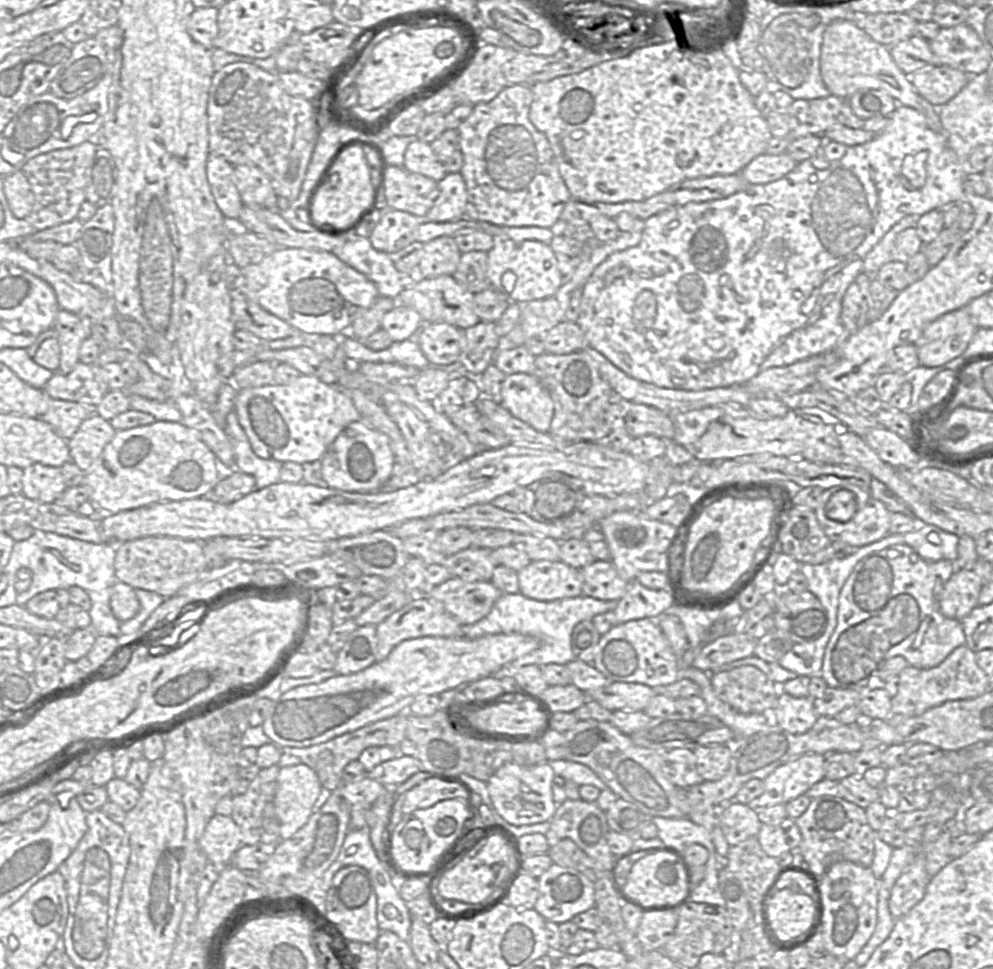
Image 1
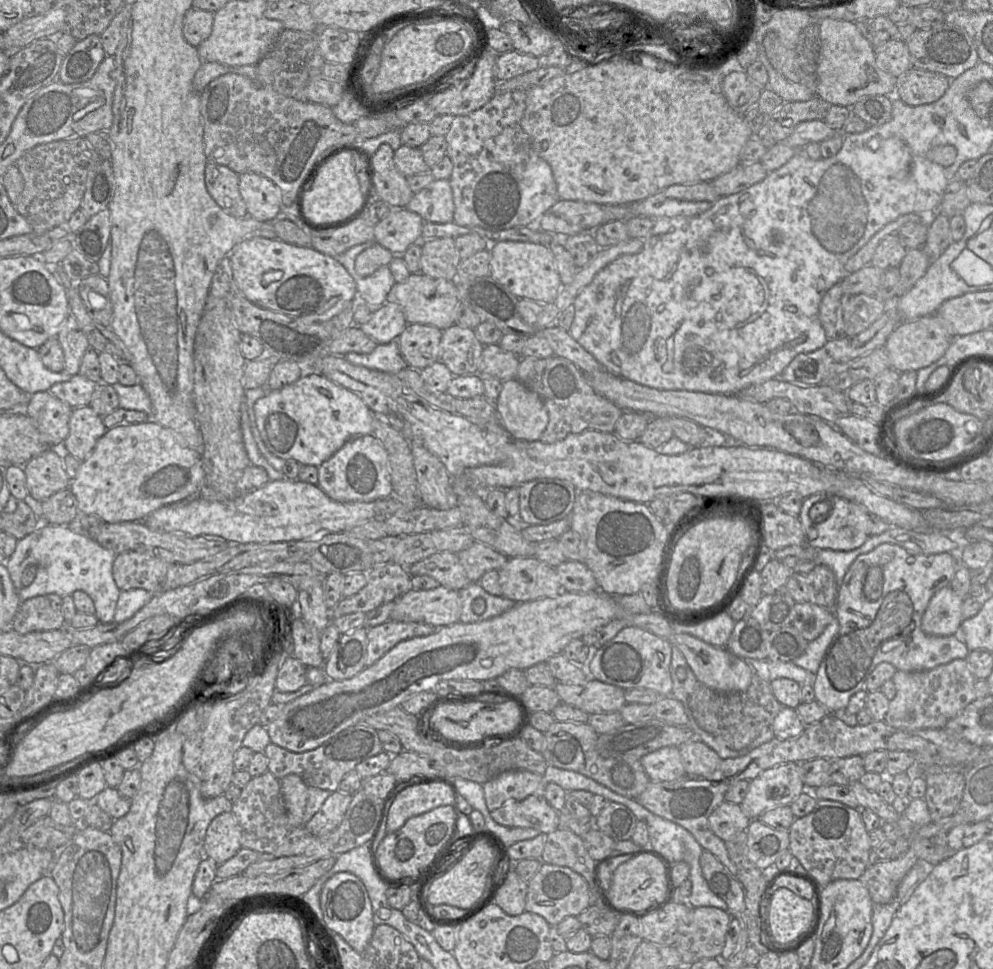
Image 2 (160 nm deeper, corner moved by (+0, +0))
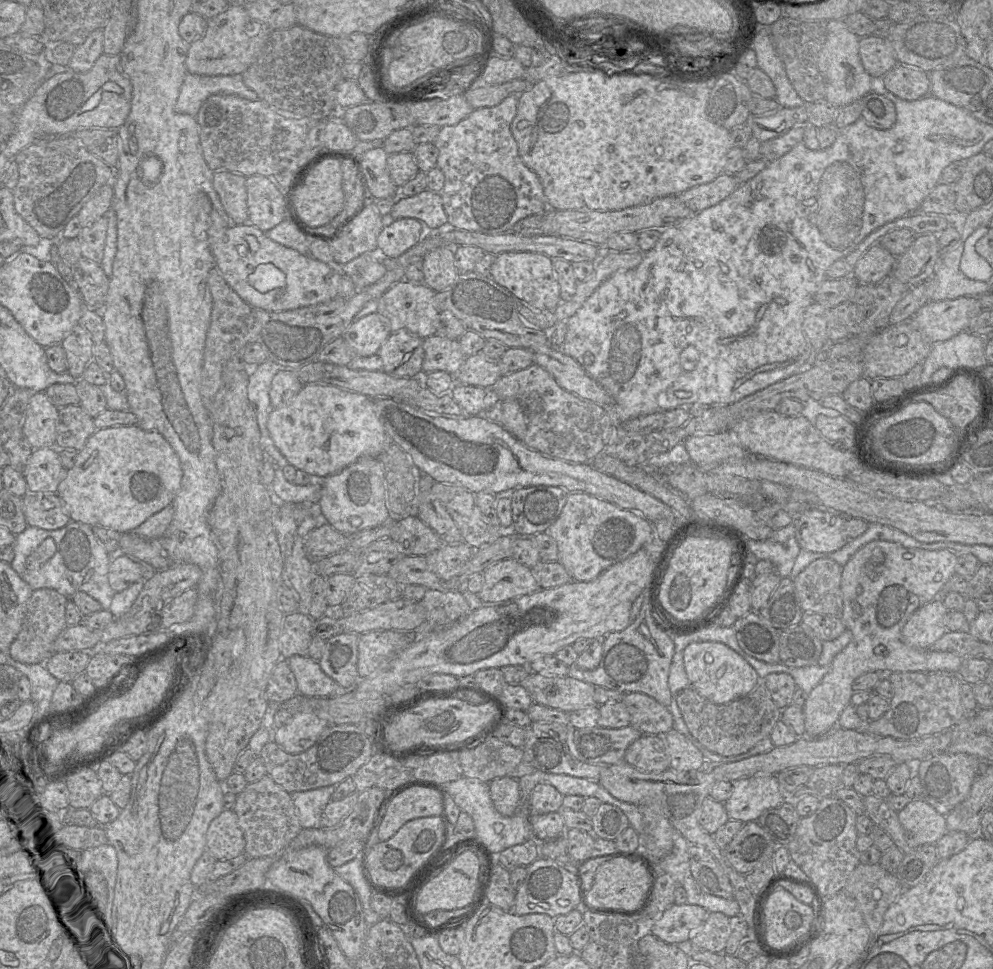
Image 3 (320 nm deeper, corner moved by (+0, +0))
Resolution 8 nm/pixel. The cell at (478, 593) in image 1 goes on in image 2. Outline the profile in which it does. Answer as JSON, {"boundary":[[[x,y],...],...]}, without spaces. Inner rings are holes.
{"boundary":[[[438,586],[432,590],[409,590],[395,600],[390,620],[418,622],[441,628],[459,621],[458,591]]]}

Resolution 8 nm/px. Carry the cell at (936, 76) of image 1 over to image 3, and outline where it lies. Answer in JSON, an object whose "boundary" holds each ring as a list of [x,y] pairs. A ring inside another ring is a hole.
{"boundary":[[[897,63],[882,77],[886,89],[903,100],[931,95],[929,74],[919,68]]]}

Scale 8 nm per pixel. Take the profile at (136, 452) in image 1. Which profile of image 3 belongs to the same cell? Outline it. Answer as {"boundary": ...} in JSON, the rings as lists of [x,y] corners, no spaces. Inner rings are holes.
{"boundary":[[[138,425],[114,426],[97,429],[87,439],[56,493],[63,500],[71,521],[125,533],[171,505],[182,477],[179,458],[162,435],[145,431]]]}

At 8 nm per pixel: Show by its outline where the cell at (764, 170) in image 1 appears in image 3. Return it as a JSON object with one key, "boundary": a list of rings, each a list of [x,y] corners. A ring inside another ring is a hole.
{"boundary":[[[721,174],[713,181],[698,185],[677,195],[694,212],[700,212],[727,198],[737,187],[733,174]]]}

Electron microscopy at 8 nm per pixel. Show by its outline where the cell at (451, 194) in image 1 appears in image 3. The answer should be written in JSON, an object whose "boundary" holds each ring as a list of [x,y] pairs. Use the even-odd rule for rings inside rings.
{"boundary":[[[425,189],[412,196],[397,196],[390,212],[393,219],[413,217],[420,220],[427,230],[440,230],[448,226],[440,192]]]}

